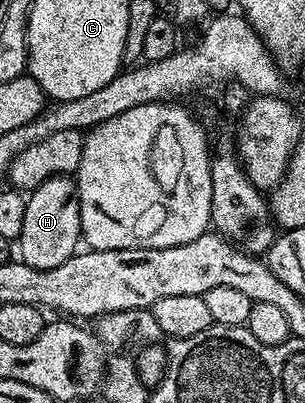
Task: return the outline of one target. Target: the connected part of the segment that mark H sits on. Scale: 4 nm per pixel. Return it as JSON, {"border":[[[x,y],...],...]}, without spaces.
{"border":[[[60,176],[45,180],[37,189],[26,195],[26,200],[25,224],[21,224],[21,236],[17,239],[18,261],[29,264],[29,268],[37,268],[38,270],[48,270],[49,268],[57,268],[57,264],[65,264],[65,260],[69,260],[80,249],[83,236],[79,189],[75,187],[74,177]]]}

